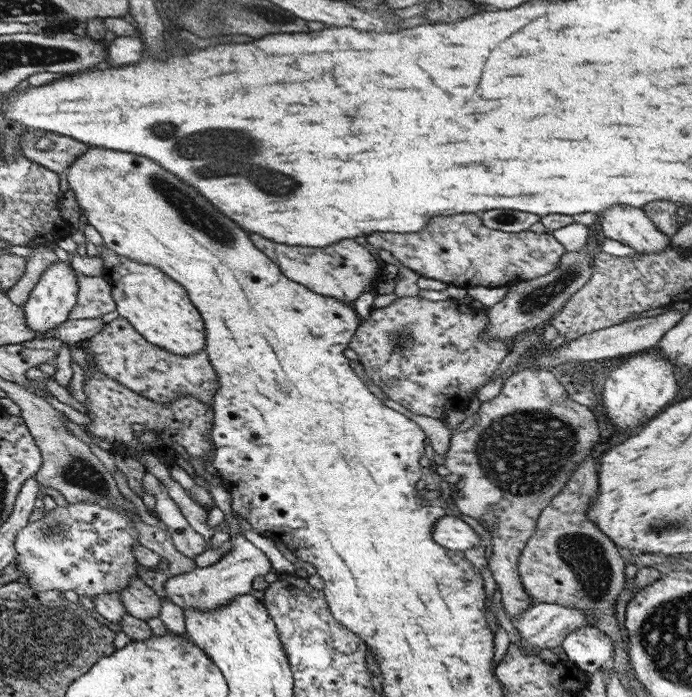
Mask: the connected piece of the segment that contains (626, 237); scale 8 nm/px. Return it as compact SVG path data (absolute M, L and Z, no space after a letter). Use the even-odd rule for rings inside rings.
M618 204L600 215L606 238L632 247L640 256L657 255L671 245L671 238L656 228L642 208Z

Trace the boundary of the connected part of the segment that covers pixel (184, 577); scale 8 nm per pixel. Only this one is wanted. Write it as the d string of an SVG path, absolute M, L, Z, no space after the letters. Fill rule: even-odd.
M201 478L198 479L198 482L204 484L211 491L216 505L223 511L225 521L228 521L231 527L227 533L230 535L229 540L232 541L232 548L211 566L196 567L192 572L188 571L181 575L170 575L164 588L169 600L180 608L193 607L194 610L210 611L224 608L226 604L230 604L230 600L234 600L234 596L253 592L253 580L260 575L268 574L274 567L266 554L242 534L239 522L232 514L232 496L224 485L216 487L212 482Z

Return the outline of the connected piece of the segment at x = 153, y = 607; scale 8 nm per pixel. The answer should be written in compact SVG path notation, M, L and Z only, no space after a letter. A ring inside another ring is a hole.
M139 576L130 580L128 588L120 590L120 598L126 605L126 612L136 618L146 621L148 618L160 616L160 597Z

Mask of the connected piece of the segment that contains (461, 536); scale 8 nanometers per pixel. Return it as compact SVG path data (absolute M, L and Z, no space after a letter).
M447 513L433 525L434 542L443 547L466 552L466 550L482 543L482 538L461 518Z

